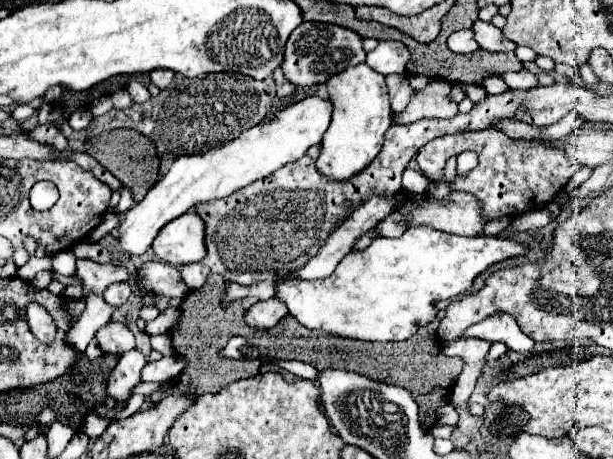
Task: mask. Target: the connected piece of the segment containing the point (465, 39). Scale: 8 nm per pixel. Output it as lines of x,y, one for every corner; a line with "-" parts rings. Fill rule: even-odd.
470,29
456,31
448,37
448,47
456,53
474,53
480,49
480,45
474,41
474,33

